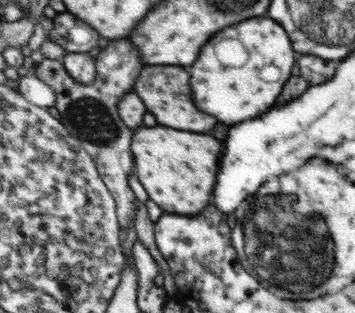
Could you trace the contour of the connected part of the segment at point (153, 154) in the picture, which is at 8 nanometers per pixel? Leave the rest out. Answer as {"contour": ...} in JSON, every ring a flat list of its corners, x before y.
{"contour":[[166,126,140,128,140,132,136,130,132,138,132,154,136,162,136,174,144,190,164,213,197,215,212,200,216,164,220,162,222,154,222,146,216,138,172,130]]}

